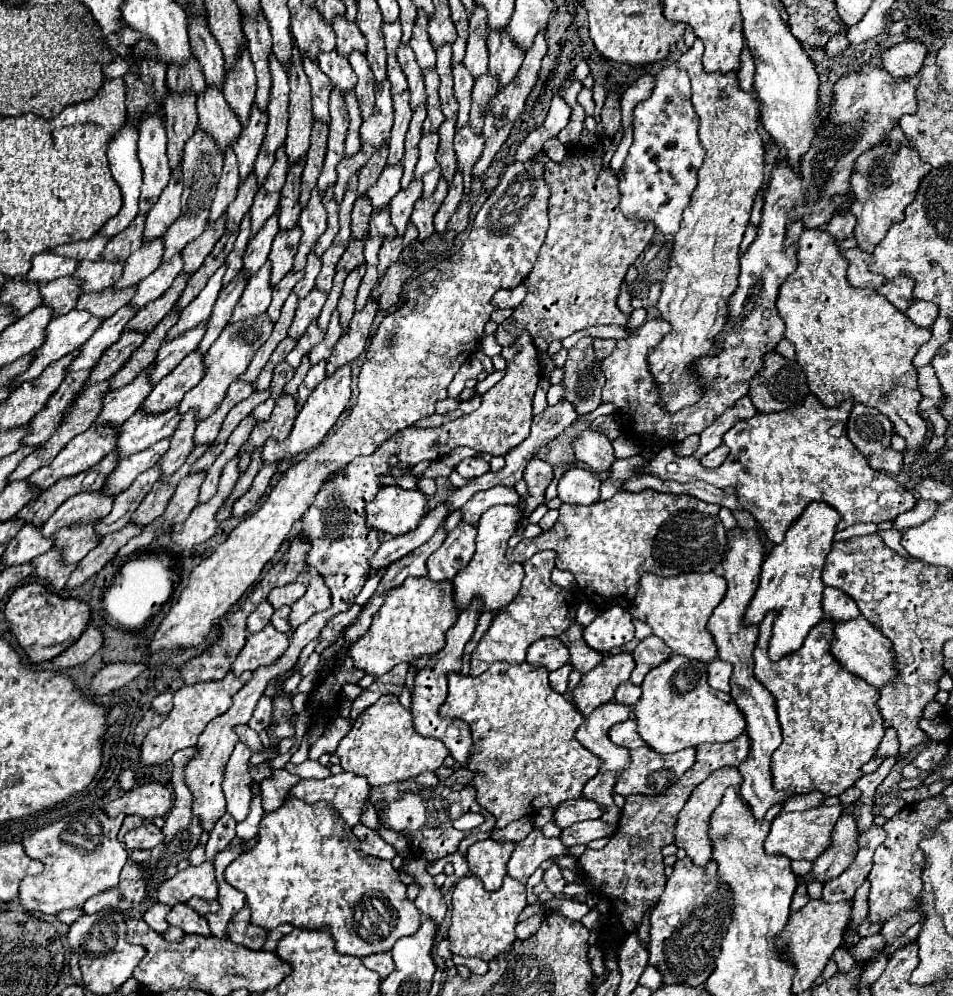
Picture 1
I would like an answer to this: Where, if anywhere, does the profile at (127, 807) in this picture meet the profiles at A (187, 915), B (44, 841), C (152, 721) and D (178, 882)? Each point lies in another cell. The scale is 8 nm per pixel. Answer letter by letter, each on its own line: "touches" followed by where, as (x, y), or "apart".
A: apart
B: touches (109, 814)
C: apart
D: apart

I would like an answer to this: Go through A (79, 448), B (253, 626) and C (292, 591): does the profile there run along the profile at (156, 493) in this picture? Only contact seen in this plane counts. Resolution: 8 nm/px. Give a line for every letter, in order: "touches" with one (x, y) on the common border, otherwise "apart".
A: apart
B: apart
C: apart

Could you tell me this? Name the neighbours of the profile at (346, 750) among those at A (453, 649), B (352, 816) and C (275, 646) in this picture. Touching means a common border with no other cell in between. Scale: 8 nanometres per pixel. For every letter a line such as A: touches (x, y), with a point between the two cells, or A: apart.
A: touches (428, 737)
B: touches (359, 775)
C: apart

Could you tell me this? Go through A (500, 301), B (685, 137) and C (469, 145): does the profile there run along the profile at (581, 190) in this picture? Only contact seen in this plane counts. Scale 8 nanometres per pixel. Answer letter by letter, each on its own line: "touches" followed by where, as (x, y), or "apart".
A: touches (524, 297)
B: touches (622, 210)
C: apart

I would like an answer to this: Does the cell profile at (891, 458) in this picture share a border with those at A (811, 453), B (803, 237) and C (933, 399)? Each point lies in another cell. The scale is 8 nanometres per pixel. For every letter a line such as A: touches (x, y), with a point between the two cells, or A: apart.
A: touches (866, 457)
B: touches (879, 411)
C: apart

